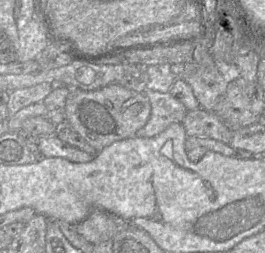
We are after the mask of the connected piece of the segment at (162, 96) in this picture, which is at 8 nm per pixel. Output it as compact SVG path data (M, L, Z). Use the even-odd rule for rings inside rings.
M146 89L145 94L151 105L150 117L134 137L151 138L163 132L173 123L182 123L187 109L170 93Z

